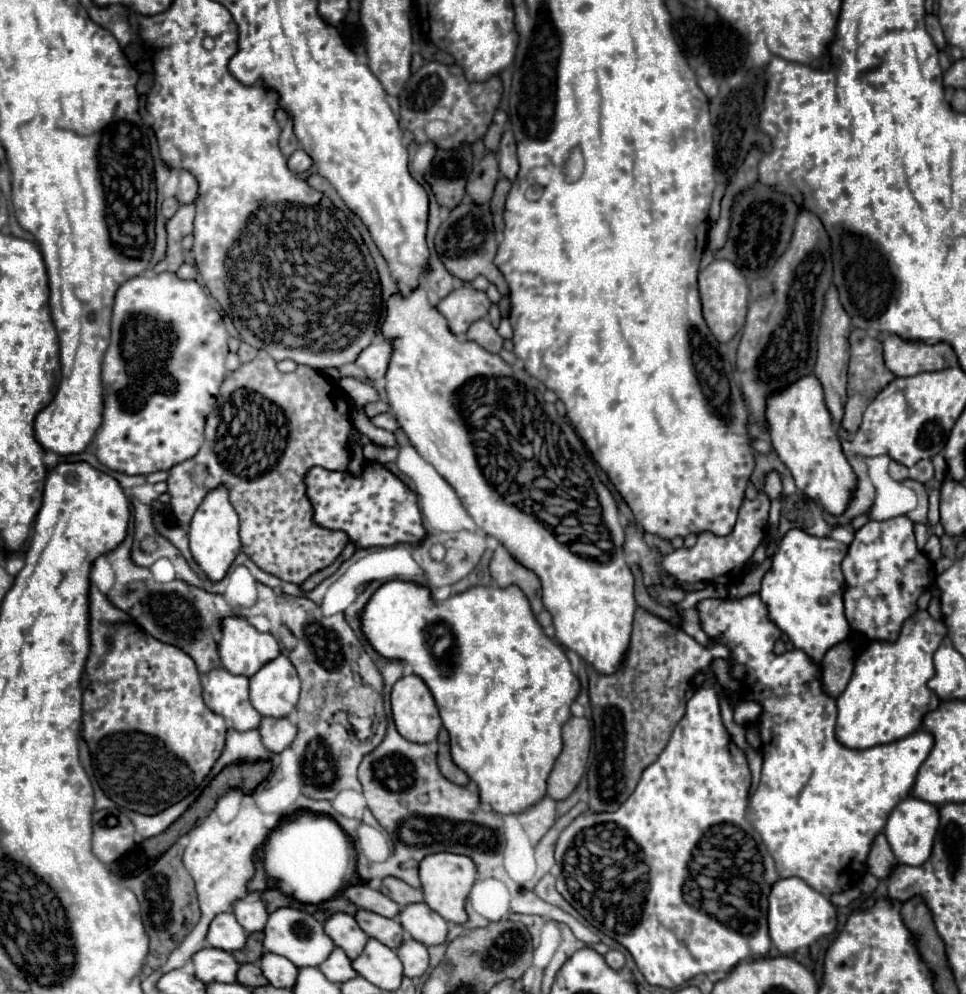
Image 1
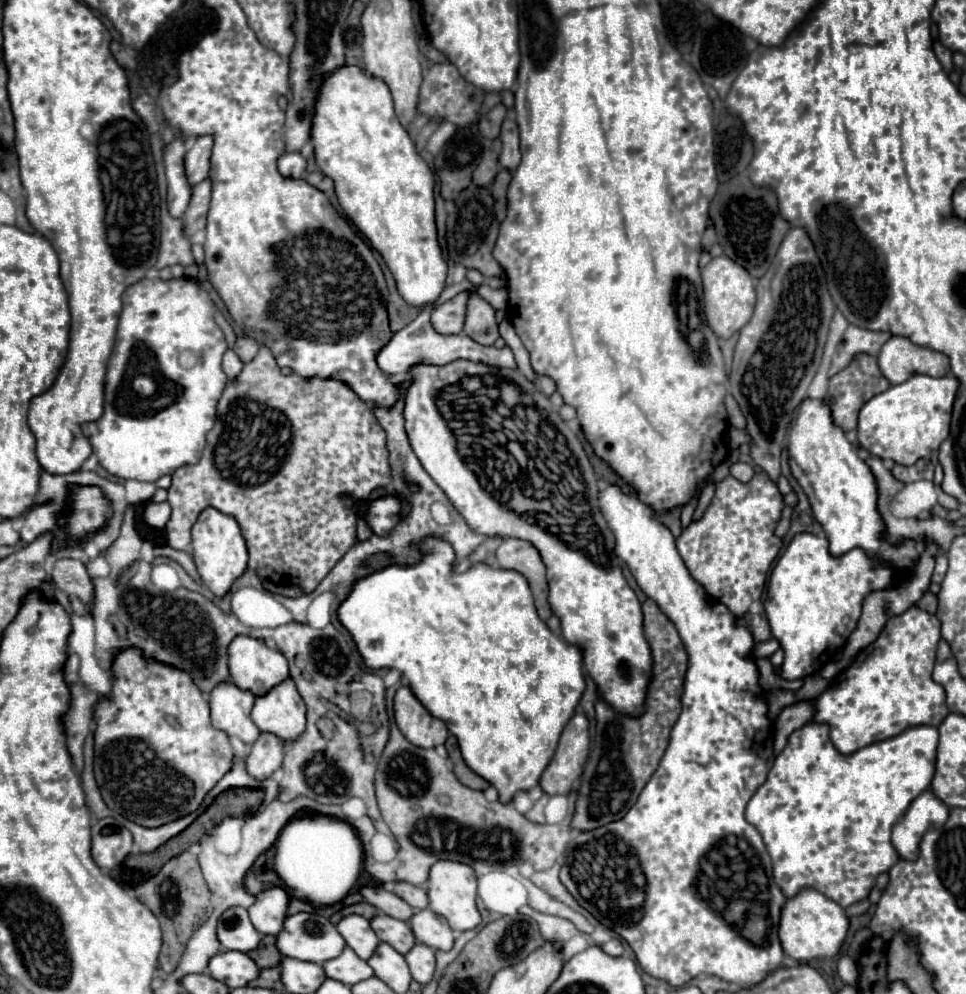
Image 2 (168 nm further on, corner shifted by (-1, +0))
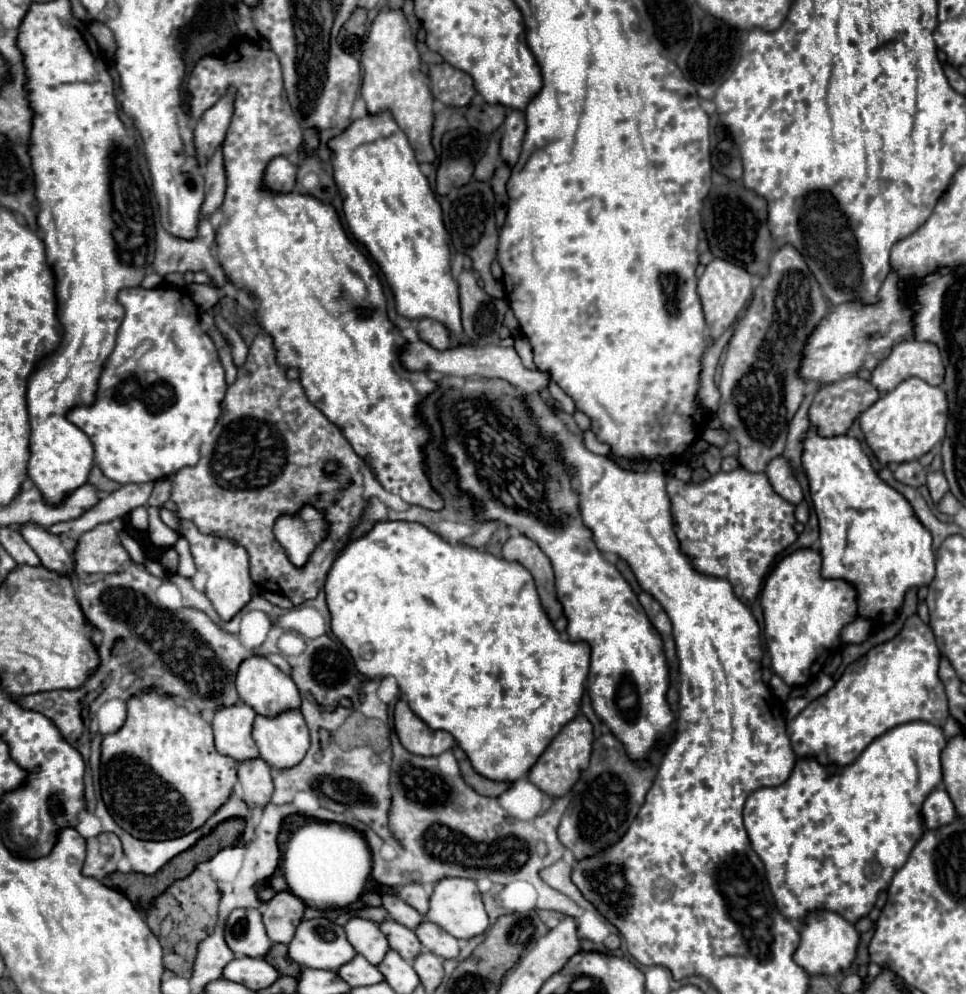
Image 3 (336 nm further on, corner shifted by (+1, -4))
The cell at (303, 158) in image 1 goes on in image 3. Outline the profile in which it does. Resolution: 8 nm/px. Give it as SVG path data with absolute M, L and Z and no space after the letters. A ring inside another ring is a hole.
M275 157L265 169L263 187L273 193L291 193L295 187L295 171L297 167L285 157Z

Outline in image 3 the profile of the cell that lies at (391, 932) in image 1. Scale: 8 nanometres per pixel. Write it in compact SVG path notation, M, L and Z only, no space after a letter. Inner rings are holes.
M391 919L383 921L379 927L381 927L381 931L387 935L389 947L391 947L393 951L397 951L403 959L413 961L413 959L423 951L423 945L421 945L421 941L417 939L417 935L415 935L413 929L407 929L407 927L403 927L401 923L391 921Z

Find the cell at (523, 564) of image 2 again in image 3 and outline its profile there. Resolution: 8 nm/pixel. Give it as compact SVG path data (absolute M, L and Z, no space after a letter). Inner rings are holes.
M513 535L503 545L503 557L507 561L517 561L523 567L527 567L527 571L531 571L539 597L541 597L541 603L543 603L549 619L557 621L563 615L563 605L559 603L559 599L555 595L555 581L551 575L553 569L551 569L547 555L541 551L541 547L525 535Z

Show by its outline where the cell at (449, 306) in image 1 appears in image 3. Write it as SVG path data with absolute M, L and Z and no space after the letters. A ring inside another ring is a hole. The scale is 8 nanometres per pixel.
M433 319L417 321L417 333L419 333L419 339L429 343L433 349L437 351L449 349L449 331L439 321L433 321Z

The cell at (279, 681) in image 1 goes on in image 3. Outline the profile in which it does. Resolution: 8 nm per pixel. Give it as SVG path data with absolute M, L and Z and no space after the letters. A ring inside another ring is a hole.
M287 711L277 717L257 715L253 739L259 747L259 757L271 769L299 765L309 749L309 729L301 711Z

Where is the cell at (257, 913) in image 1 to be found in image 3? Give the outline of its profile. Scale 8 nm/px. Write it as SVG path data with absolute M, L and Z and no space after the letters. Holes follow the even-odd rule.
M289 891L277 893L263 905L263 923L273 943L291 943L297 925L303 919L305 903Z

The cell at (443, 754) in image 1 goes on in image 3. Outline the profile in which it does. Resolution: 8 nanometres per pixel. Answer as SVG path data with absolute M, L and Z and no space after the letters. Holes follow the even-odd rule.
M455 745L455 747L453 747L453 753L455 753L455 757L457 757L459 765L461 765L461 775L463 775L463 779L467 779L467 783L469 783L475 791L479 791L481 795L499 797L501 793L505 793L507 789L511 789L513 783L497 783L497 781L489 781L487 777L479 775L479 773L471 767L471 761L469 761L467 753L465 753L461 747Z

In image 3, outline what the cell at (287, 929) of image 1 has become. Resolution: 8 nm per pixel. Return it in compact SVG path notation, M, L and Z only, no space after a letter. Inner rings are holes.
M311 919L303 921L299 925L299 931L295 933L295 939L289 943L289 957L299 963L301 967L311 967L311 969L329 969L337 971L345 963L349 963L357 951L351 947L347 941L347 935L341 925L329 921L329 919Z

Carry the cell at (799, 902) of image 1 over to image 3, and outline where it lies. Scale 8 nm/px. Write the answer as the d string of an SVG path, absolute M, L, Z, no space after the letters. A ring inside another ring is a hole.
M815 911L807 915L803 927L801 927L801 943L793 955L795 963L799 963L807 973L819 973L819 975L837 975L841 971L847 971L857 955L859 945L859 933L857 929L847 923L841 915L831 911Z

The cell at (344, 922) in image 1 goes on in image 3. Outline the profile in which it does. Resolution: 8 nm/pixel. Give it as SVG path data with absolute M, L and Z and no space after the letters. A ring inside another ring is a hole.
M357 917L345 925L345 931L355 951L363 955L371 965L379 965L383 961L385 953L389 951L389 943L377 923Z

